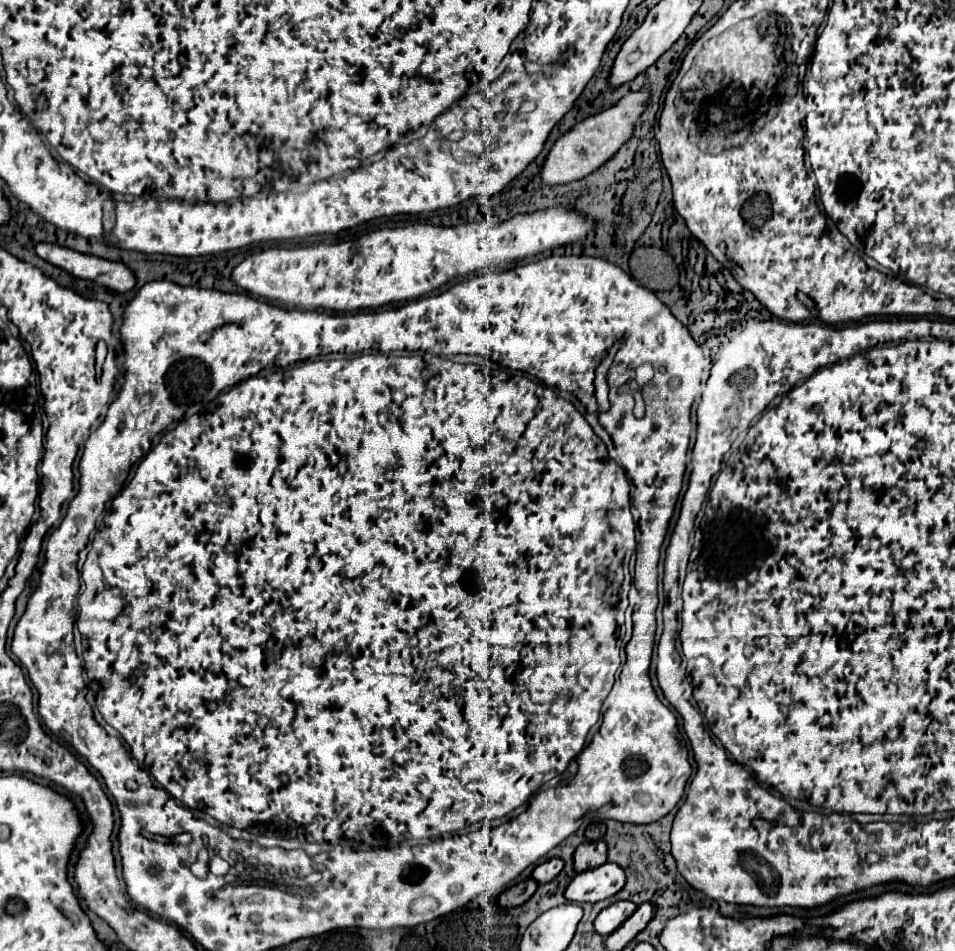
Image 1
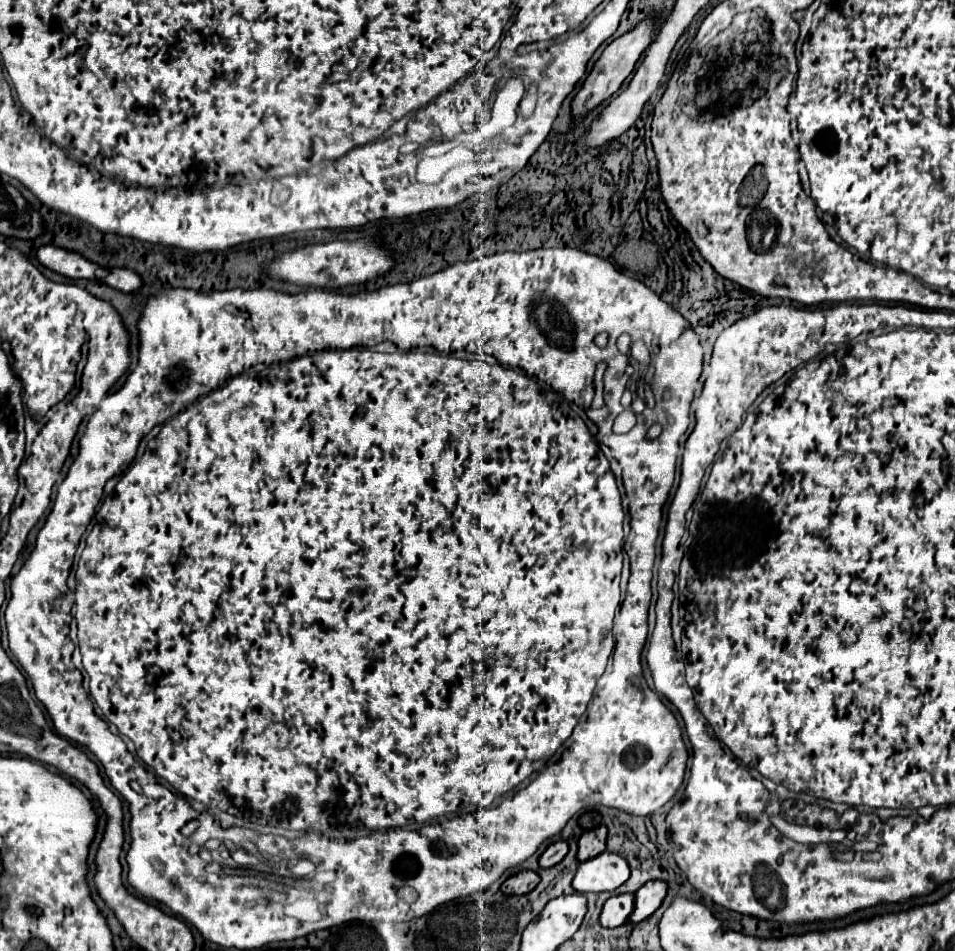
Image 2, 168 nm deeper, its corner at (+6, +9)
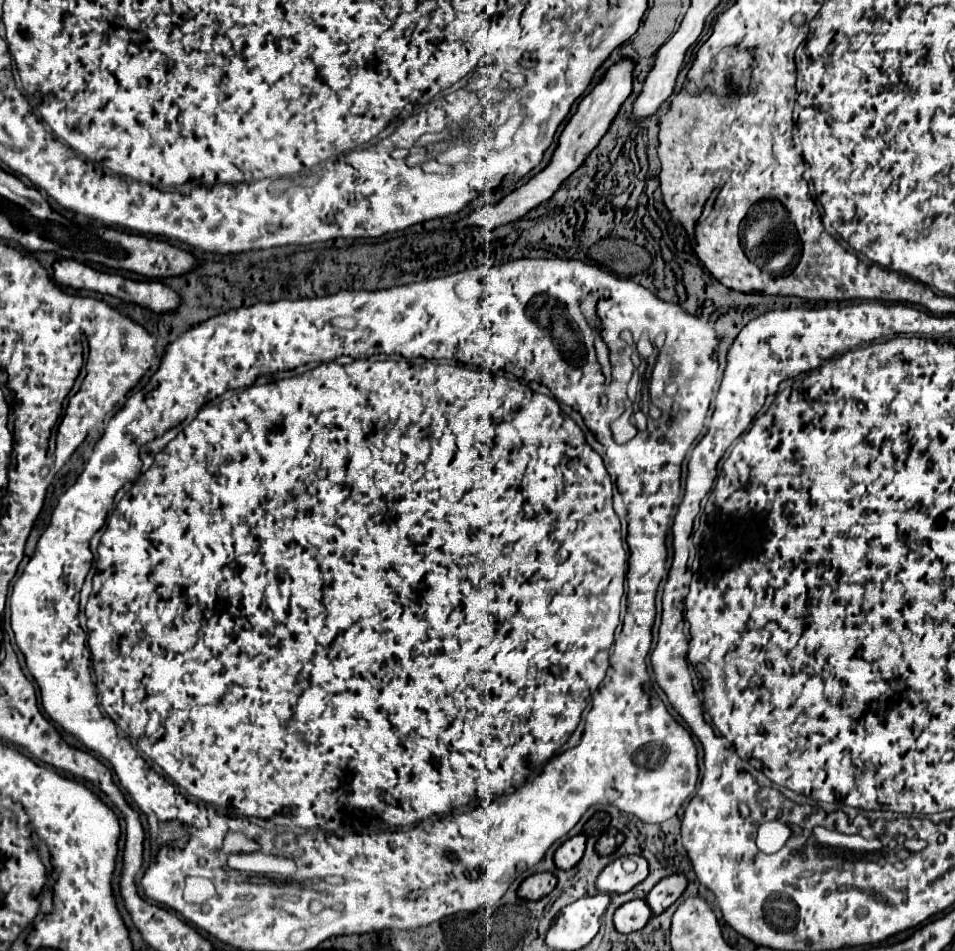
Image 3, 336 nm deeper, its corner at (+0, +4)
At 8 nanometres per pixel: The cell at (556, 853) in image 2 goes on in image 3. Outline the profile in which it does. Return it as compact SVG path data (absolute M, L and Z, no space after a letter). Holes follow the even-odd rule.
M585 834L573 836L567 842L563 842L557 848L557 852L555 852L555 864L557 864L557 868L561 868L561 870L573 868L581 860L581 856L585 852L585 842L587 842Z

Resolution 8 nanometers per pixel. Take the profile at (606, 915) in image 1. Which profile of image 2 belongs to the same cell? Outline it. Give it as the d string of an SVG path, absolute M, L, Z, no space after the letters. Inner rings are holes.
M631 893L615 895L605 901L601 915L599 915L599 923L603 927L619 927L627 921L631 911L633 911L633 895Z

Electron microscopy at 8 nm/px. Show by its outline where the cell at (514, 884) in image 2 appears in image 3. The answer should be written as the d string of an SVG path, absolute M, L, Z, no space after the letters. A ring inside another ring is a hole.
M537 872L521 882L517 894L525 900L539 900L547 896L555 888L555 884L557 884L557 878L551 872Z

